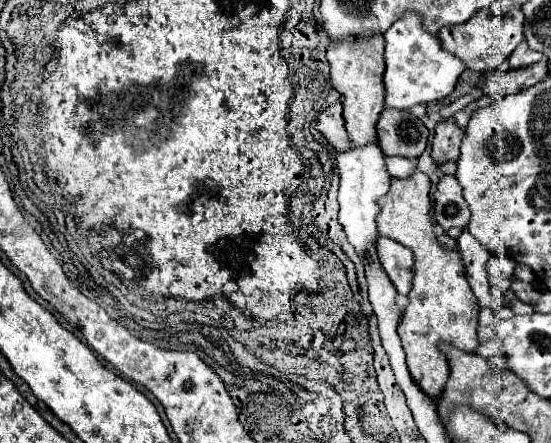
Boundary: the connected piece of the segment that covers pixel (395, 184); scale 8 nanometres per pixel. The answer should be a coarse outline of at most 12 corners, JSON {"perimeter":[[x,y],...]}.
{"perimeter":[[391,179],[377,231],[415,255],[399,323],[415,385],[441,395],[439,341],[477,349],[477,299],[429,215],[431,181]]}

